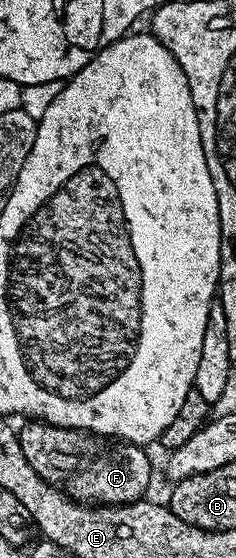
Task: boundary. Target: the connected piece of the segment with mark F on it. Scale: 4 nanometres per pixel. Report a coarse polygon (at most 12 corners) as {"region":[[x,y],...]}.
{"region":[[39,418],[21,424],[38,478],[89,506],[132,504],[152,484],[136,442]]}

